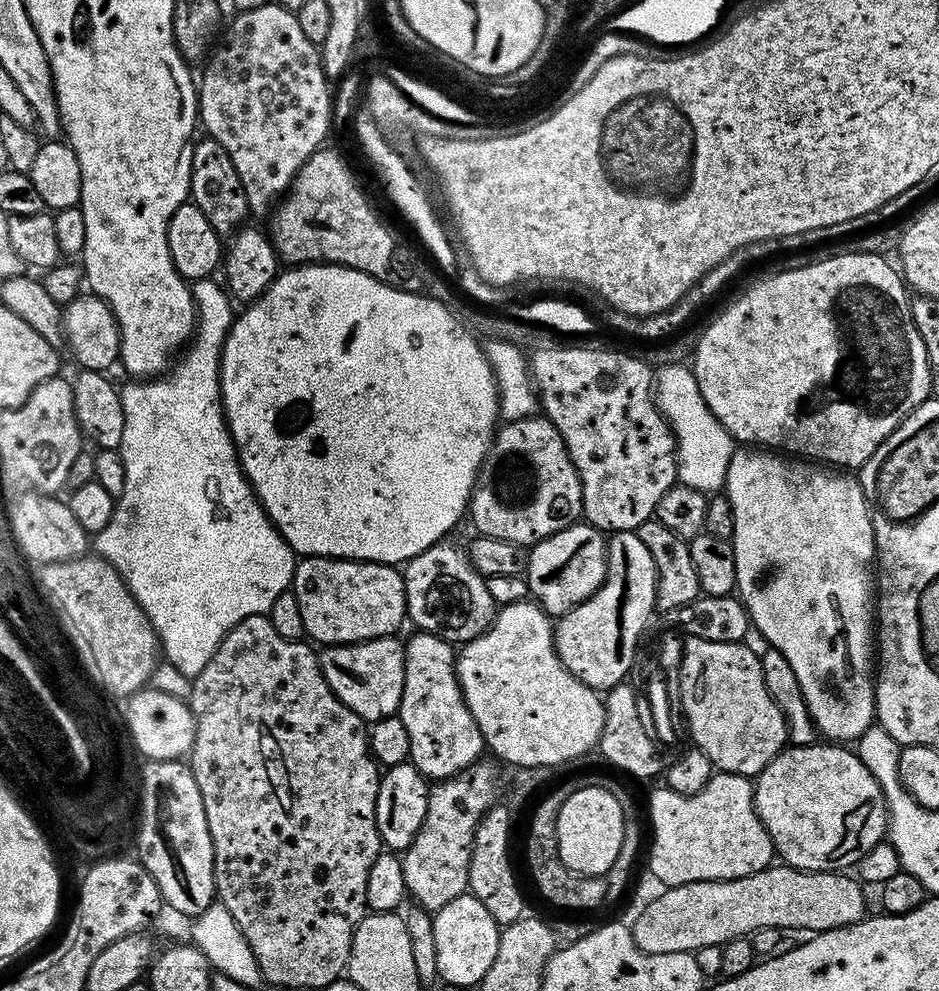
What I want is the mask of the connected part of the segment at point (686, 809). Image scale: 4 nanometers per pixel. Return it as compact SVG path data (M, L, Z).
M717 774L697 796L683 796L666 786L652 796L650 812L650 852L652 872L668 888L711 880L741 880L773 867L778 853L760 811L756 808L756 784L747 776Z

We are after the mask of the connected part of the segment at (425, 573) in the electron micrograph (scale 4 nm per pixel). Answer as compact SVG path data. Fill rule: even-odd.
M441 542L429 552L418 558L409 560L402 572L408 590L409 619L417 624L420 632L429 632L432 636L440 636L453 646L463 646L479 636L488 633L488 629L496 623L498 605L494 602L494 594L490 594L488 580L476 569L471 555L467 551L455 548L452 542Z

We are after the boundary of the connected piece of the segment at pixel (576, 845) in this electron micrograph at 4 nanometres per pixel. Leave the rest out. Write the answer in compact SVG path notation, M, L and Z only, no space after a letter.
M580 788L564 801L556 820L560 857L568 869L585 878L604 878L622 854L626 842L626 818L618 798L604 788Z

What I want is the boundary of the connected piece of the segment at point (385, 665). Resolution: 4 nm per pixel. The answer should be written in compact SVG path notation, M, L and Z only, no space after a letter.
M400 638L371 640L365 644L338 644L319 653L320 665L336 696L366 722L393 719L404 705L408 650Z

